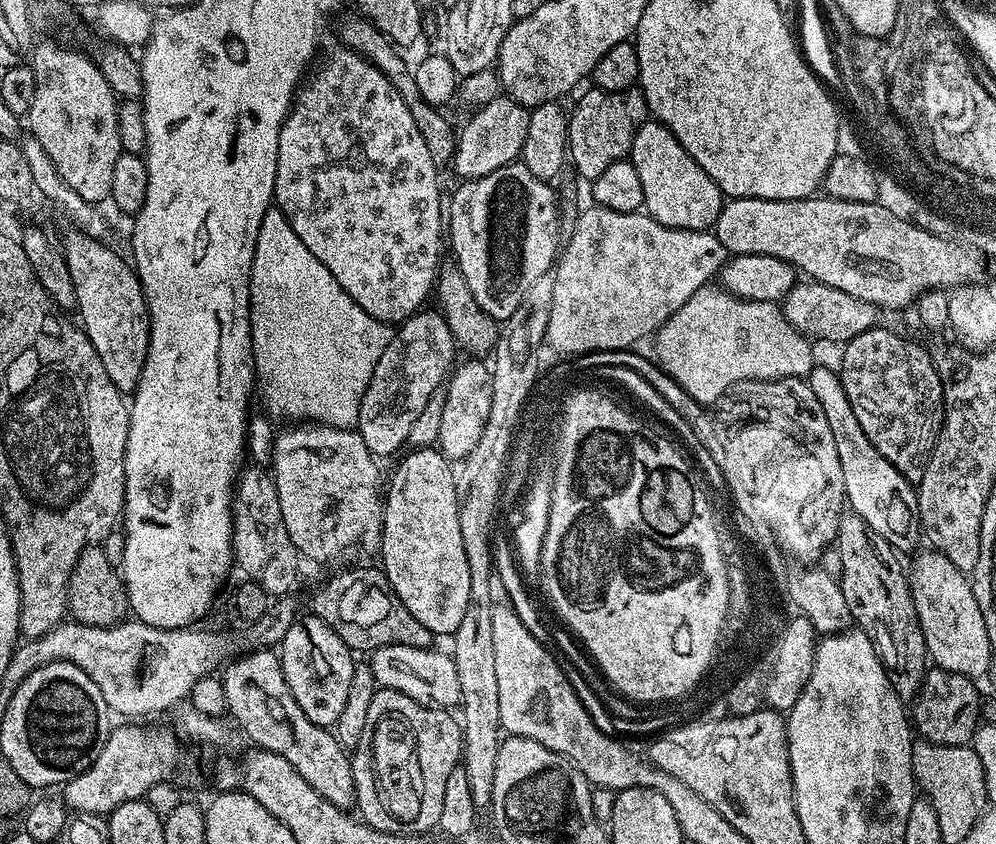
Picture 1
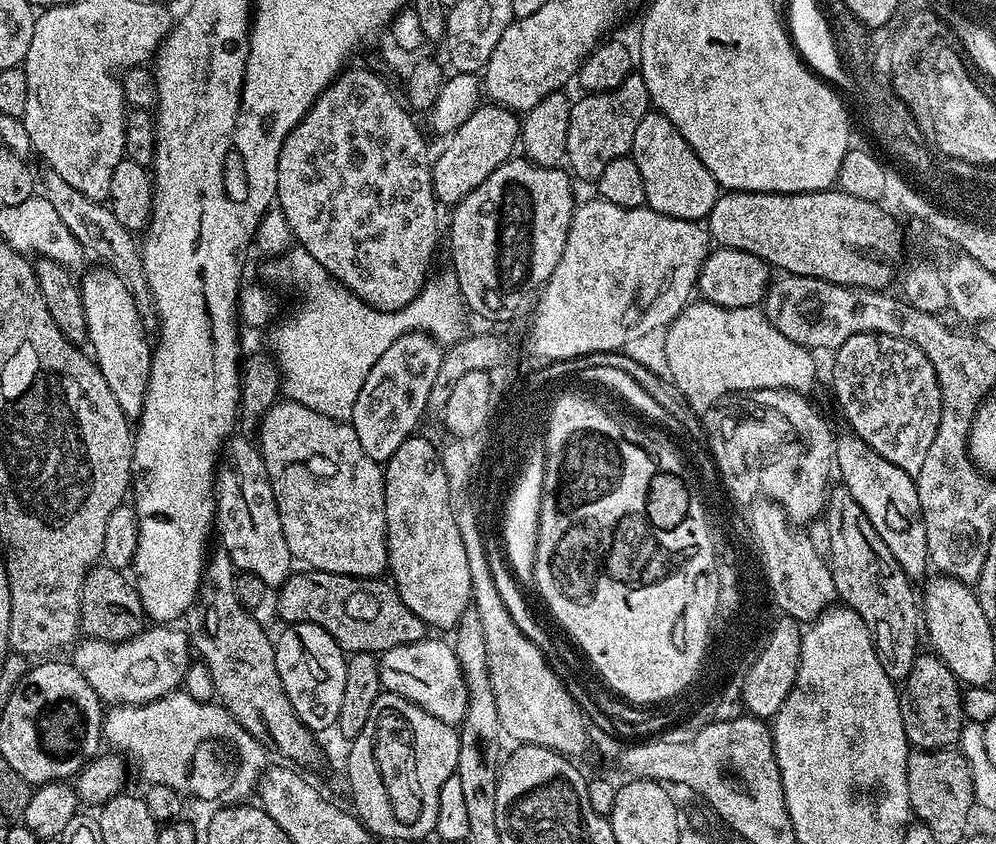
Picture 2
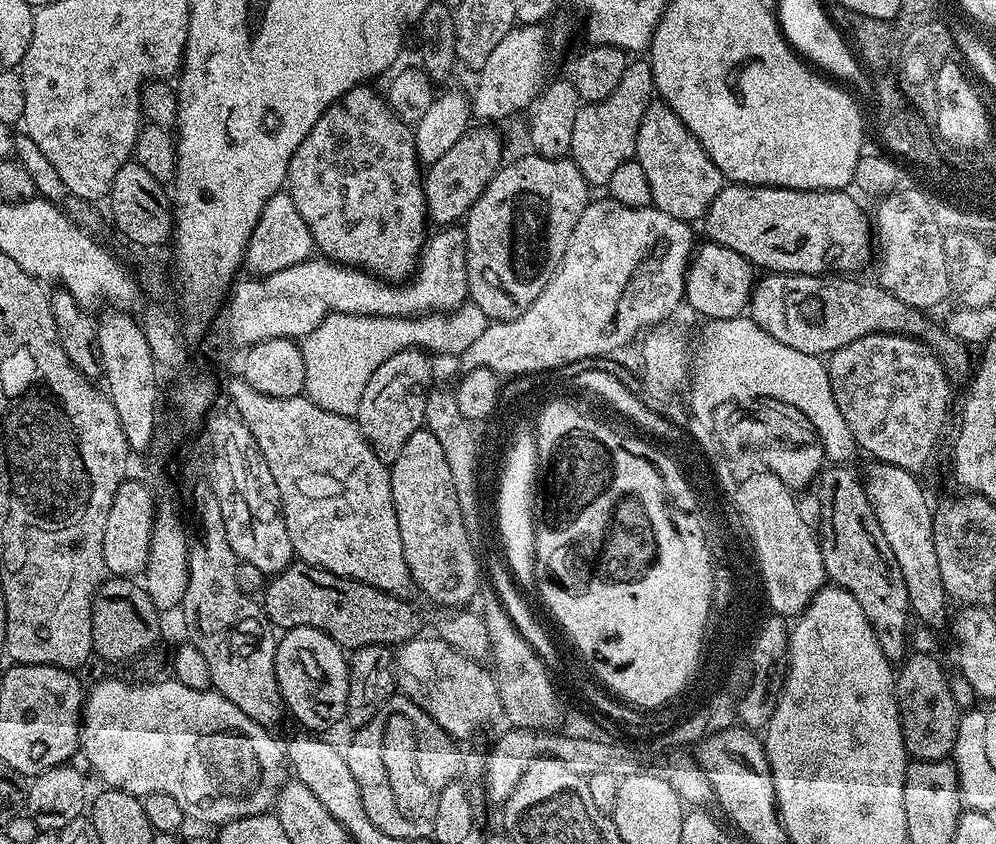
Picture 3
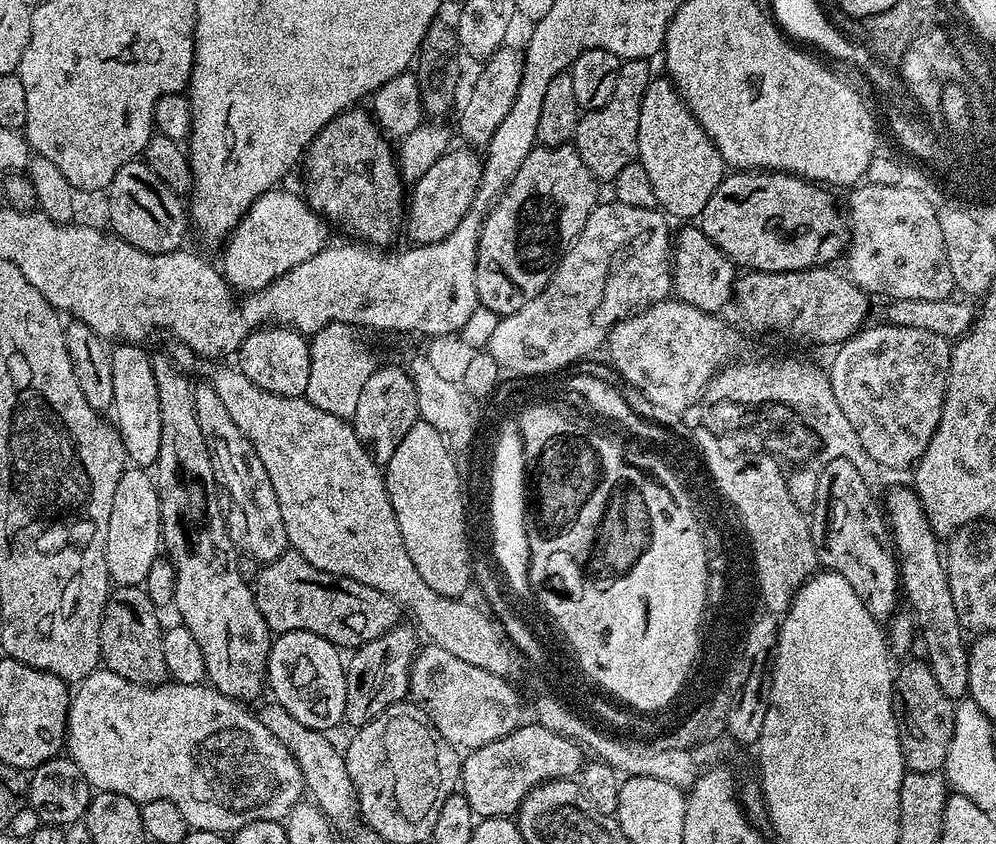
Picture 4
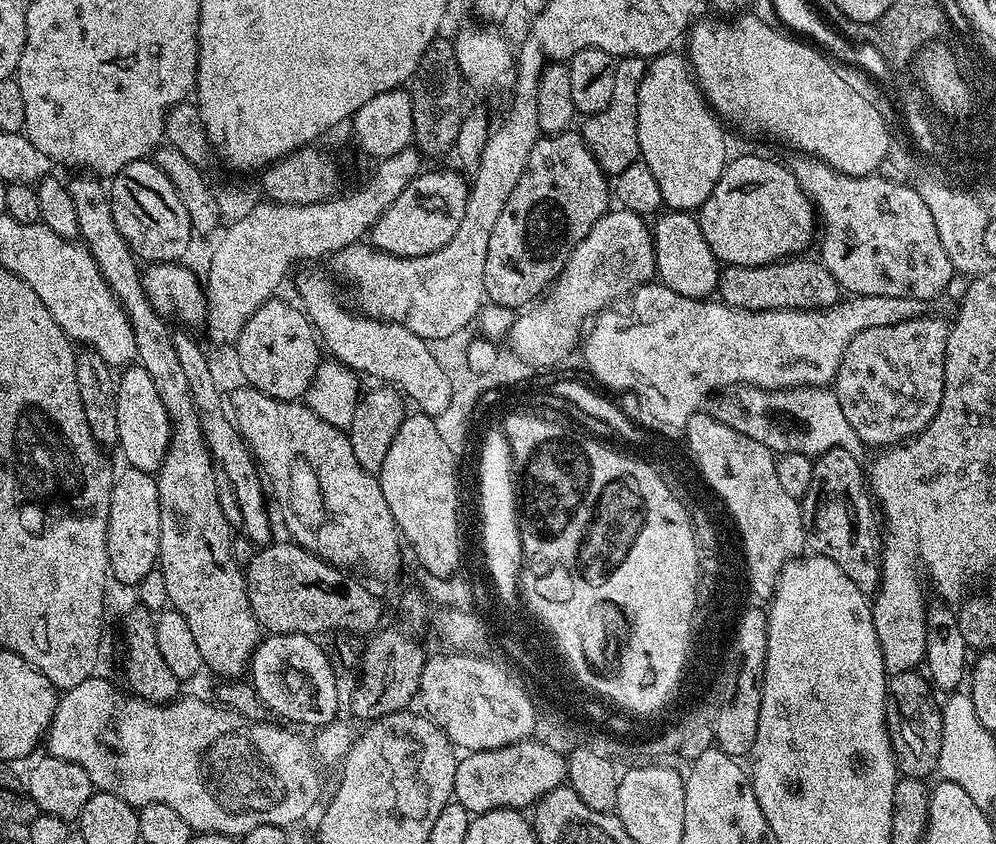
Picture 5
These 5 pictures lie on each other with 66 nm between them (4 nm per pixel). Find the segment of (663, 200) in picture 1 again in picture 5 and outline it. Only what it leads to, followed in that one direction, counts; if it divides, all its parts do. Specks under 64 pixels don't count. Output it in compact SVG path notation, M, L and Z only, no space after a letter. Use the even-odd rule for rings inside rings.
M676 50L663 52L660 56L653 56L648 60L648 69L642 78L642 86L638 86L638 146L640 147L640 159L644 161L646 166L650 166L654 178L658 181L658 187L662 190L664 208L674 212L695 213L706 202L706 198L710 198L718 178L722 178L724 168L728 165L730 159L730 151L728 152L728 140L724 137L723 130L720 129L722 127L720 117L713 112L708 100L704 97L704 93L696 85L696 78L692 75L692 65L688 63L681 53L680 56L678 53L679 51Z

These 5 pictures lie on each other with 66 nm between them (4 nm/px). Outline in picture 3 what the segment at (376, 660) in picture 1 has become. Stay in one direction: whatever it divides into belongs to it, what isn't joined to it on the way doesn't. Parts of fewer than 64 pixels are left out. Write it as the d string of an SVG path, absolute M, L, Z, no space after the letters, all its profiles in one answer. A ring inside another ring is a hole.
M415 636L394 654L393 670L397 689L429 714L453 739L472 735L501 713L500 695L493 673L481 663L454 650L439 636Z

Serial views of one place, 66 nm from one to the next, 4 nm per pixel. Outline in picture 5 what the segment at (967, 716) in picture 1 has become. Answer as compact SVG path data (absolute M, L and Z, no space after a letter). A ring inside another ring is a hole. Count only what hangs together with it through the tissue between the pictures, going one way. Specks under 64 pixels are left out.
M919 671L897 672L888 678L888 737L901 777L924 780L937 771L938 754L942 750L942 714L940 704L932 701L934 688Z

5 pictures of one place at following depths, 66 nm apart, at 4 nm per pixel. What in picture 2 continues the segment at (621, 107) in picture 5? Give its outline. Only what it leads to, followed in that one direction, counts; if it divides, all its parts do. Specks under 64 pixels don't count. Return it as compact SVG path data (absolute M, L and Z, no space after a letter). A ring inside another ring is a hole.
M639 74L628 76L622 86L609 92L594 92L581 97L570 110L570 126L566 133L566 164L577 181L595 182L602 178L602 170L606 170L614 158L631 153L634 130L638 130L638 122L642 122L642 118L650 111L652 99L646 90L646 82Z

